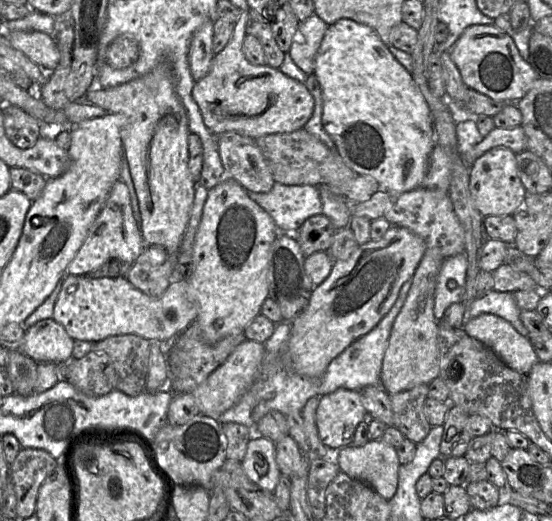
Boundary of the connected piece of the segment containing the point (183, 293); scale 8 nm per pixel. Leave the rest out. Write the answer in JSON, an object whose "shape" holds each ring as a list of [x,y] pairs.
{"shape":[[[67,274],[54,304],[53,317],[74,340],[81,339],[96,343],[108,336],[138,334],[151,341],[171,341],[195,322],[196,305],[188,295],[186,279],[173,280],[162,296],[152,298],[135,286],[126,276],[90,276]]]}

